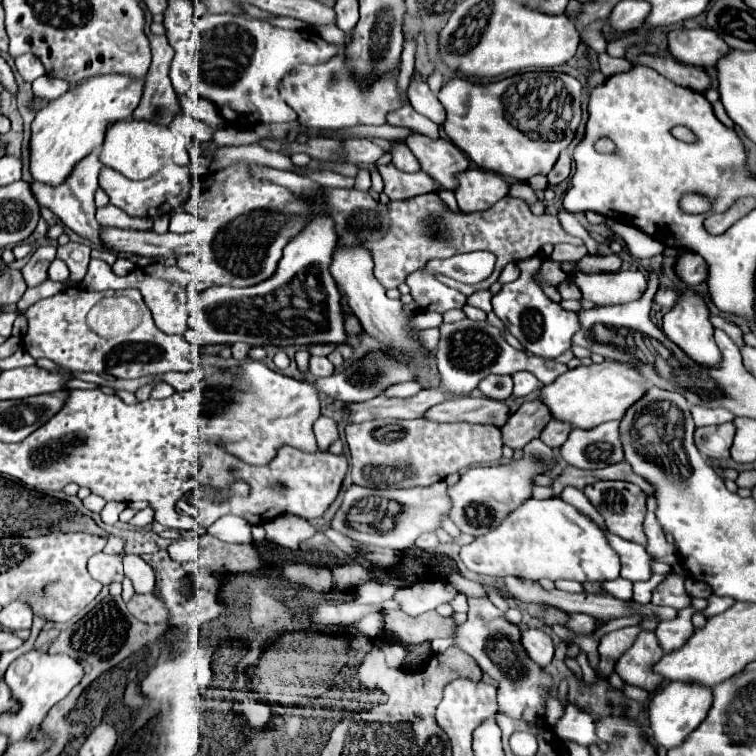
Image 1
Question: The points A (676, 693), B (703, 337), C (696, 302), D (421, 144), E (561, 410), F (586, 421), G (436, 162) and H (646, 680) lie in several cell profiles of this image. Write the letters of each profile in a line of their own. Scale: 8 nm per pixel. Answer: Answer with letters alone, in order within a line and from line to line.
A
B C
D G
E F
H

